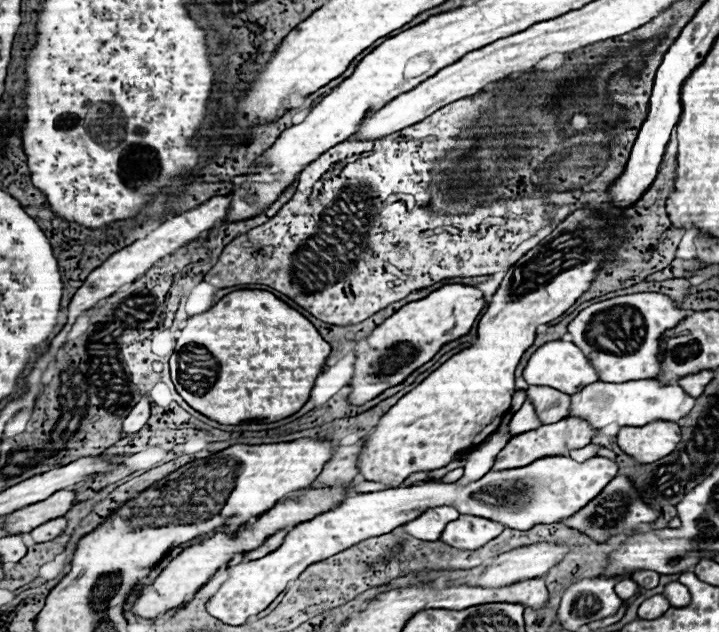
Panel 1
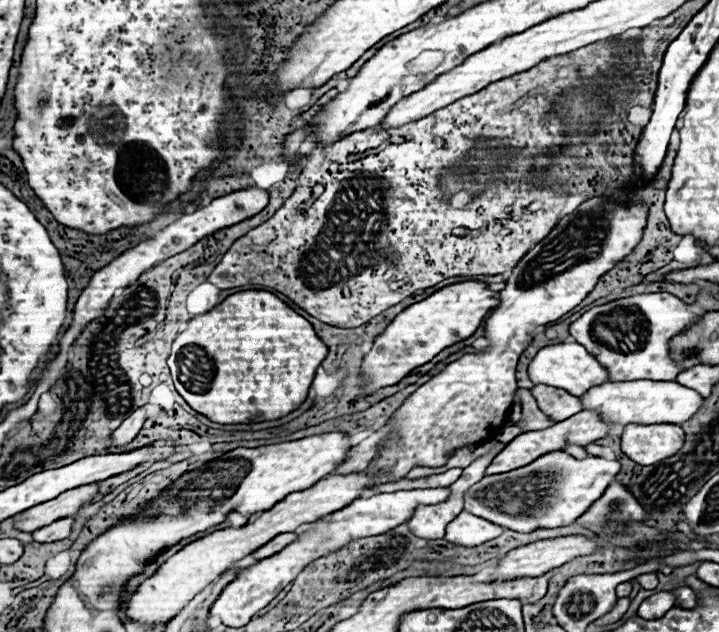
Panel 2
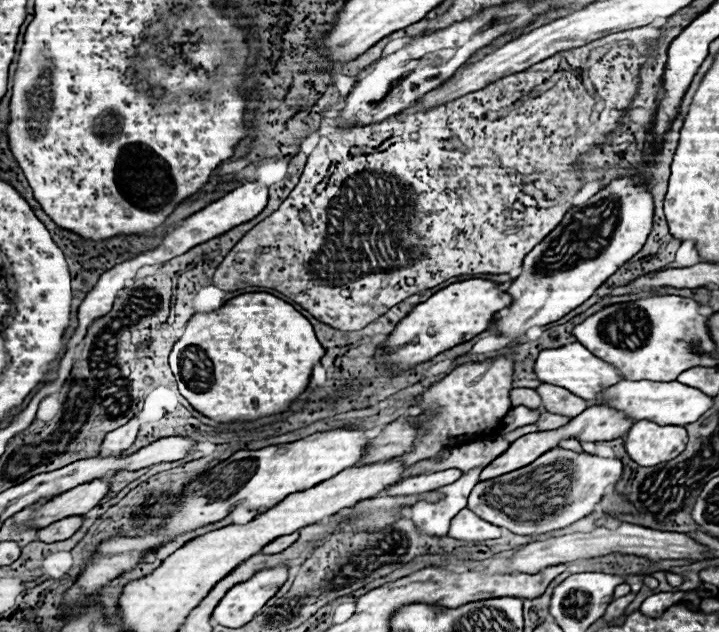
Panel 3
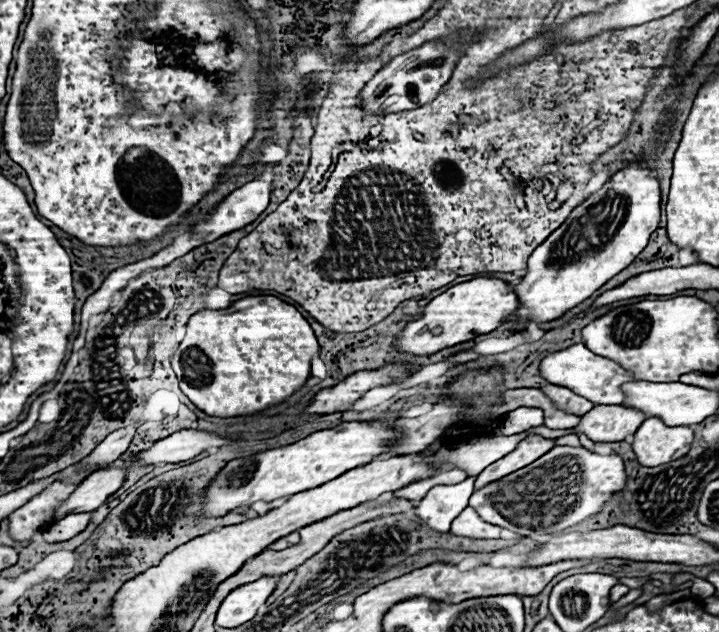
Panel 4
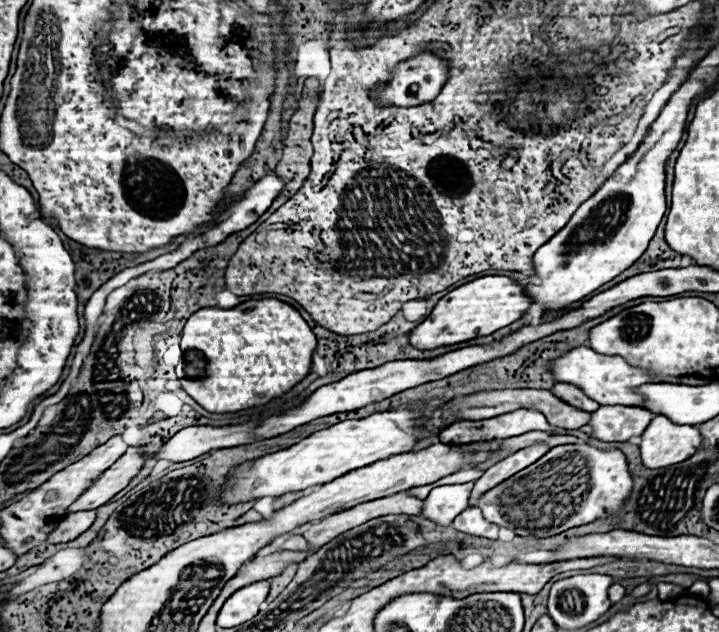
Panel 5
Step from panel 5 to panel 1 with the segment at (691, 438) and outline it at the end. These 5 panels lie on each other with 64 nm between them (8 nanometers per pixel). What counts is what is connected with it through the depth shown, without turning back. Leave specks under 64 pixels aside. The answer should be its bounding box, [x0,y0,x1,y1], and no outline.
[618,422,680,464]

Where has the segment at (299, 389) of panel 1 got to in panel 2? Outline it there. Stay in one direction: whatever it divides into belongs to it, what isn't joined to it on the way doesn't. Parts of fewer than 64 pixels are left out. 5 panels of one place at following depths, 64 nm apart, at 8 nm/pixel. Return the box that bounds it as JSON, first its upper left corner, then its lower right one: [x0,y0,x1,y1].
[168,290,328,424]

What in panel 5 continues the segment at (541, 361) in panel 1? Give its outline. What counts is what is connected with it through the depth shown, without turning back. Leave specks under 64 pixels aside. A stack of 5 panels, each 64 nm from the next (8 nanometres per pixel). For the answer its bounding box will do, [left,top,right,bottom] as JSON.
[552,346,682,406]

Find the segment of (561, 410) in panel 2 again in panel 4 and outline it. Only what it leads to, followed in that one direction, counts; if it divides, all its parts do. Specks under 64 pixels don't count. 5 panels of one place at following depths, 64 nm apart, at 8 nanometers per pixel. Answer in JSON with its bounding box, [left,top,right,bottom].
[542,384,592,414]

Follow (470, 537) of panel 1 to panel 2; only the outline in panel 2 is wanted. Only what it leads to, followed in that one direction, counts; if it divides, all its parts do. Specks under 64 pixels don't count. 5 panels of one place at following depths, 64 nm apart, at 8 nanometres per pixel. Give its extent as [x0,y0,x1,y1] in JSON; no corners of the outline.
[446,512,502,546]

